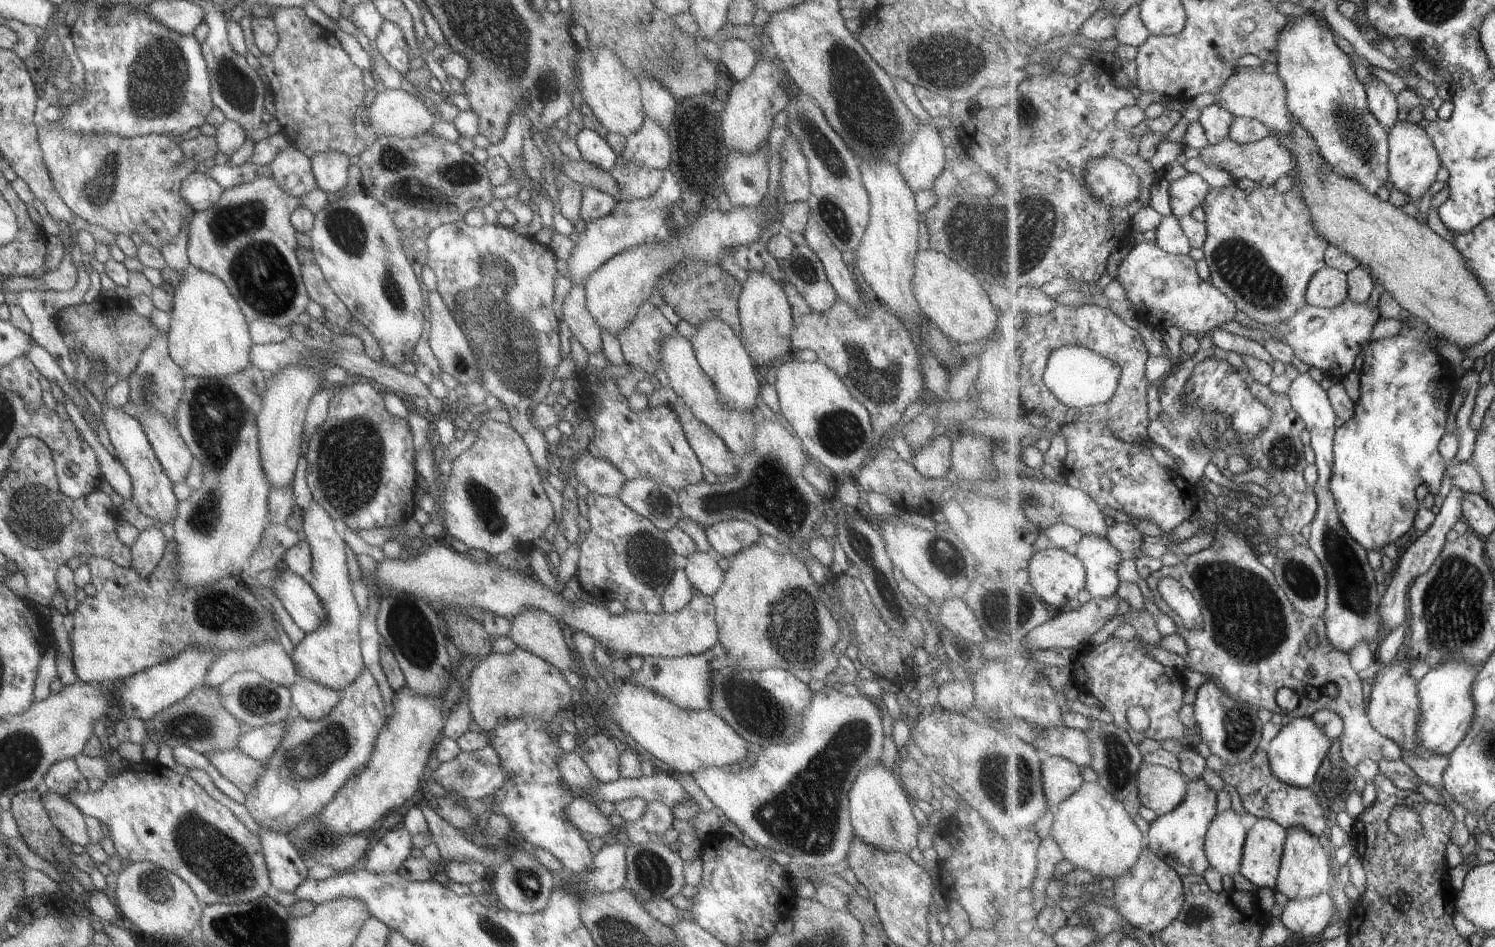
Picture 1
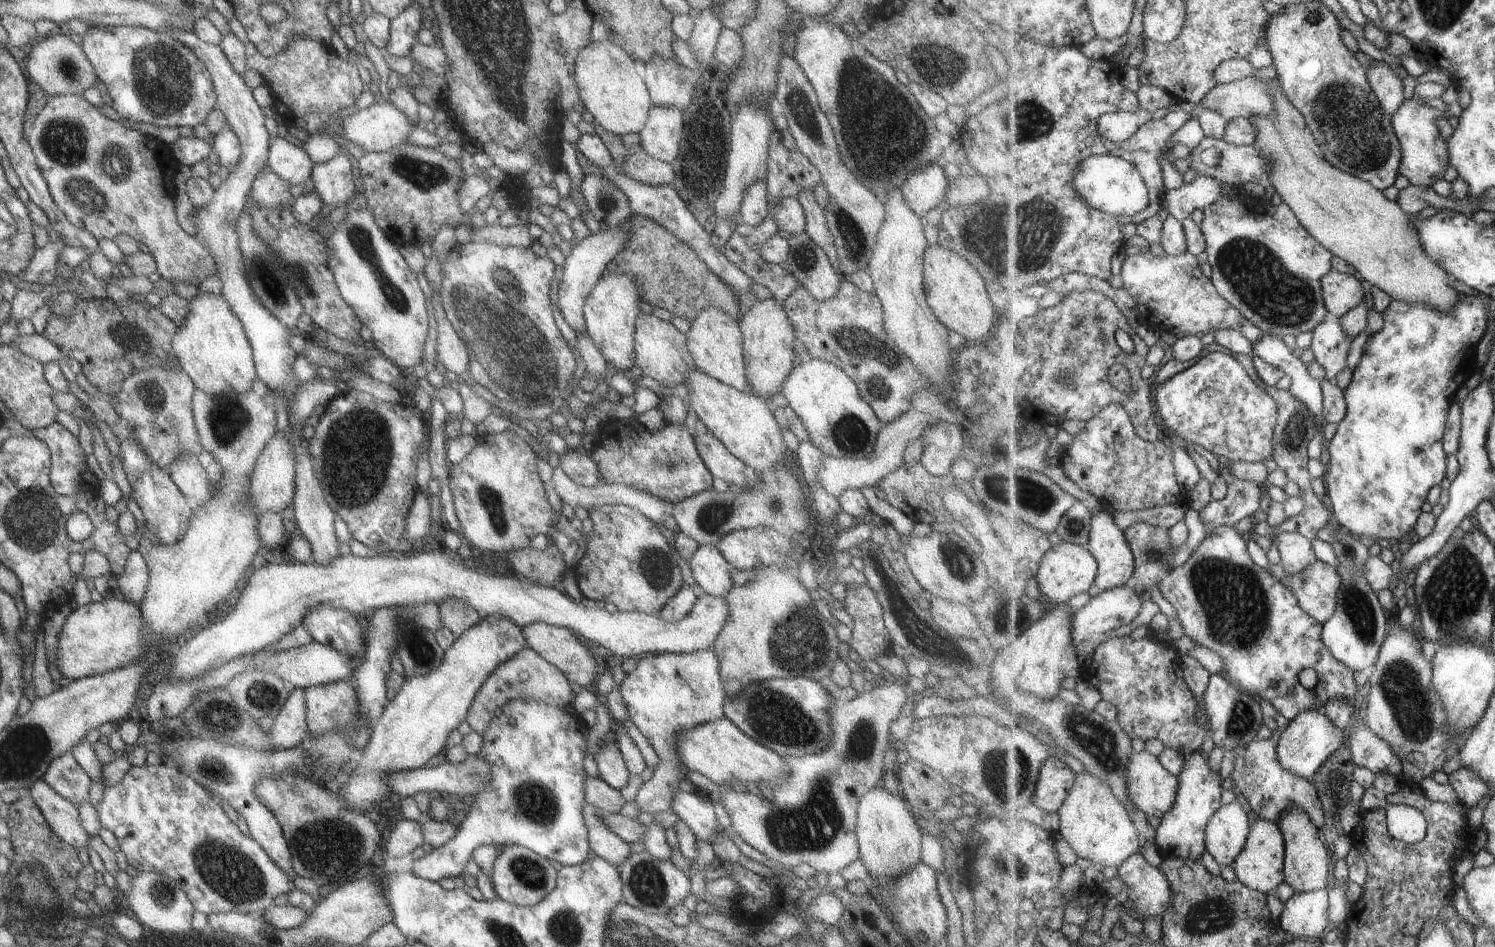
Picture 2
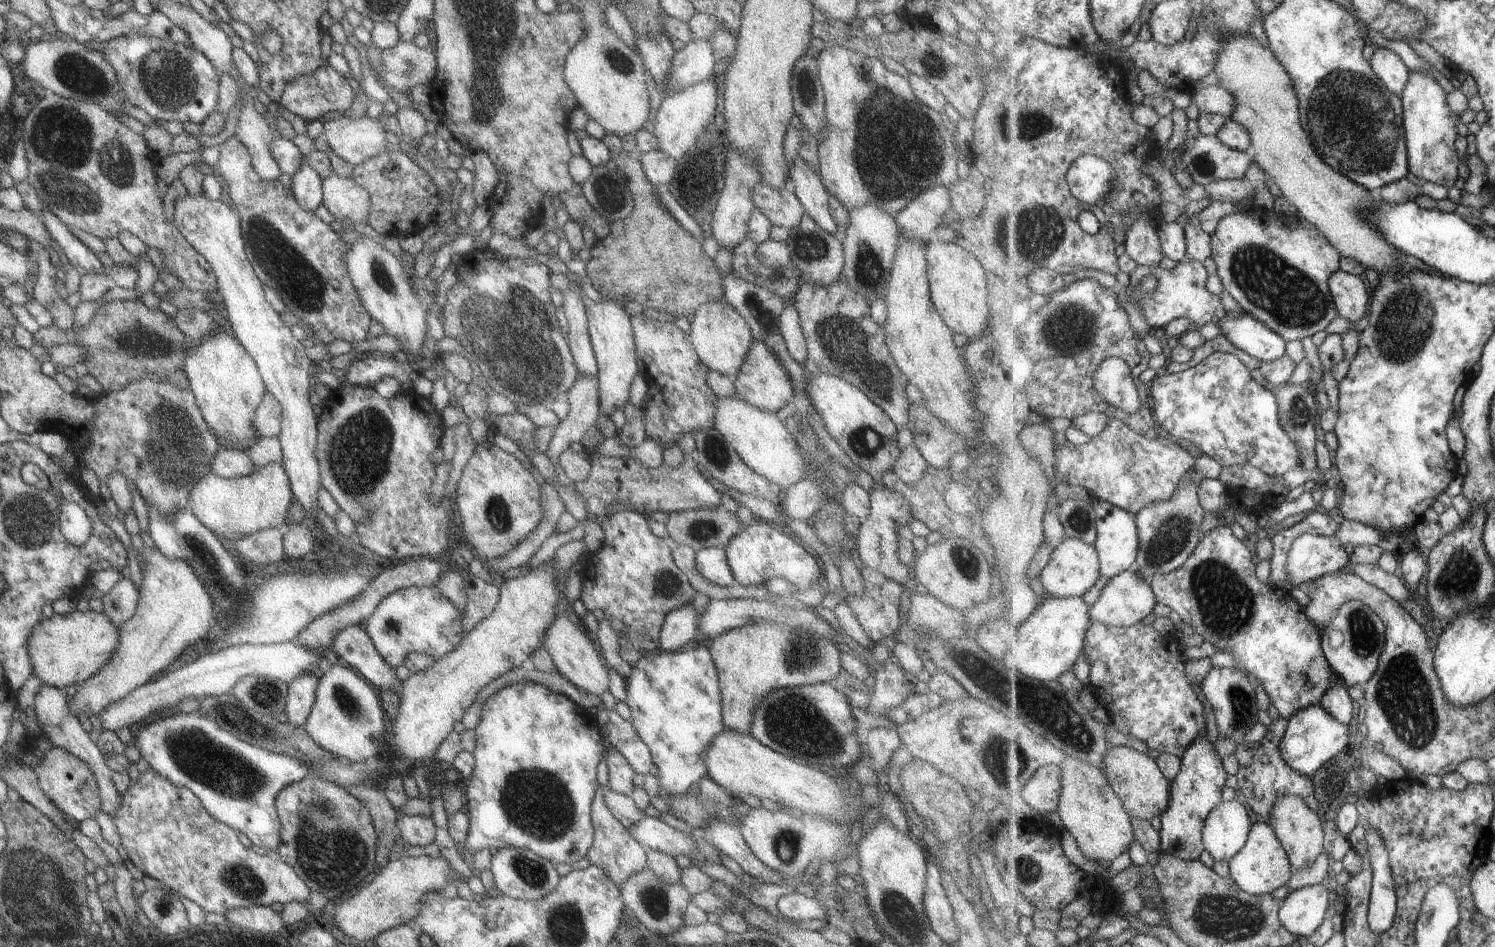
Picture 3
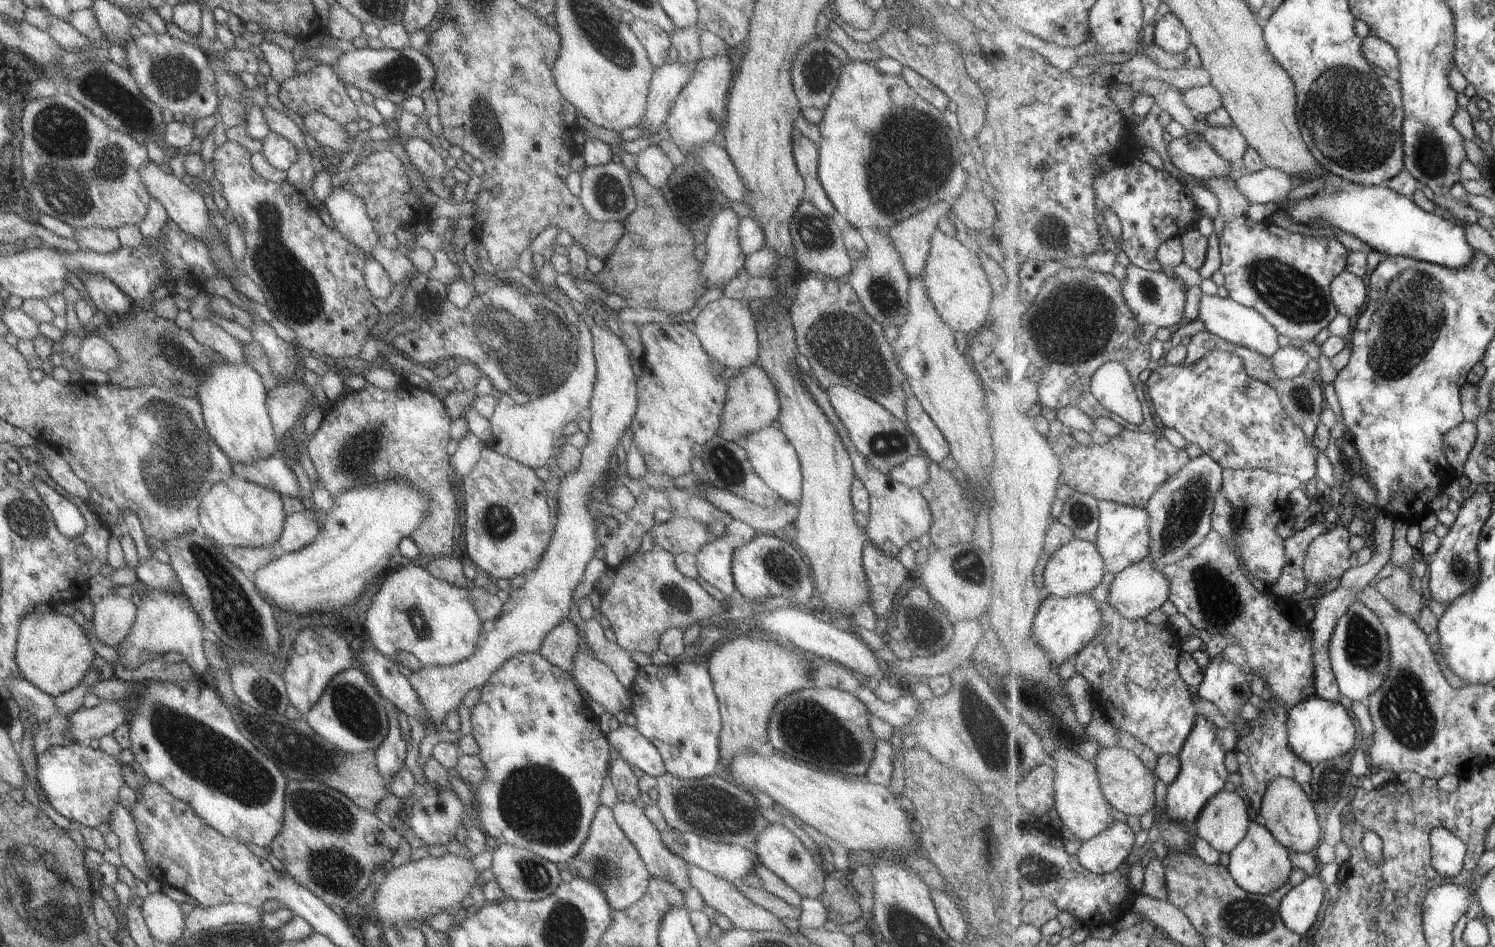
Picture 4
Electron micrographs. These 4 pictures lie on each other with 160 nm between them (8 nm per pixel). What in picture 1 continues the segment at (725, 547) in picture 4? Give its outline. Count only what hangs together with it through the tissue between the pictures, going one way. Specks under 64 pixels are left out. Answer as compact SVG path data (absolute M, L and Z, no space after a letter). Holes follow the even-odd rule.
M710 549L709 552L693 552L686 558L687 564L682 570L687 582L701 595L711 597L721 585L723 578L721 568L717 566L718 555Z

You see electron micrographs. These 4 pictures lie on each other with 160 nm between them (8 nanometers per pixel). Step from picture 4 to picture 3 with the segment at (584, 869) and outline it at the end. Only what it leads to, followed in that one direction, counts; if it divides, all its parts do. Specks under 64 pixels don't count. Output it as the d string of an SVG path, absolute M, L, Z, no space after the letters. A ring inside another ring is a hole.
M597 785L597 790L593 797L593 801L589 806L589 816L592 824L592 844L585 858L589 860L589 864L599 866L601 870L607 874L607 878L619 887L621 882L625 882L631 874L643 870L646 866L646 848L637 844L629 831L625 829L611 814L603 802L603 789Z

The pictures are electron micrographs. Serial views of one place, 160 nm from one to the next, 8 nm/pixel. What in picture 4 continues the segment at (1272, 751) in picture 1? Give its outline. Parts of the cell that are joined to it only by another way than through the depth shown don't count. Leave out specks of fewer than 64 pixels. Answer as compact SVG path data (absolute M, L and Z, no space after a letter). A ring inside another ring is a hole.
M1319 693L1304 698L1288 710L1288 733L1293 750L1312 766L1343 756L1357 747L1357 726L1349 712L1337 701L1326 699Z

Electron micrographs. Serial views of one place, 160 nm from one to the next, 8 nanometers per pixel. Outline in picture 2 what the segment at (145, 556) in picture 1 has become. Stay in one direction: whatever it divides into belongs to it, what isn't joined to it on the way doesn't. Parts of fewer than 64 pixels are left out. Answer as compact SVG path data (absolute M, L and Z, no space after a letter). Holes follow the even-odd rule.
M139 550L129 552L123 572L115 579L117 580L117 590L121 592L121 596L125 596L125 600L129 600L129 602L141 601L147 580L149 580L149 570L147 570L145 558L141 556Z

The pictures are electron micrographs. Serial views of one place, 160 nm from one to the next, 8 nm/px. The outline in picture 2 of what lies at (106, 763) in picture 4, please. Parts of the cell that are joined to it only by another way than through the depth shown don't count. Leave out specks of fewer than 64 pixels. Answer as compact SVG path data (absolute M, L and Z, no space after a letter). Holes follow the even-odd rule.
M70 752L51 760L42 780L49 788L53 788L53 791L57 792L59 796L69 800L75 806L81 800L88 800L91 780L87 772L75 762L75 758Z

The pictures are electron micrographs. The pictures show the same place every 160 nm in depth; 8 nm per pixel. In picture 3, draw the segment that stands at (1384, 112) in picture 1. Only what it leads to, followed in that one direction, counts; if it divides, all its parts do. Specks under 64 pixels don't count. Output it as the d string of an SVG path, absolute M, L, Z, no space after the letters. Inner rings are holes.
M1376 48L1370 64L1373 72L1381 78L1381 82L1400 97L1411 75L1407 64L1393 50L1387 48Z

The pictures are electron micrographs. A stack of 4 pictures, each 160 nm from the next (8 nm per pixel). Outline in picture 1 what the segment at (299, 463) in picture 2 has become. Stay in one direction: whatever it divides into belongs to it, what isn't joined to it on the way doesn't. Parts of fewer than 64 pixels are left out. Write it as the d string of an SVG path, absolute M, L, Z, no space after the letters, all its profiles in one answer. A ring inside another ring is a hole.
M315 501L309 504L309 508L302 510L302 514L301 534L310 547L311 560L311 578L304 579L319 598L325 620L317 630L305 632L305 637L293 648L290 660L298 678L311 680L339 692L351 684L364 669L358 638L360 613L351 593L344 542L341 535L335 532L333 519Z

